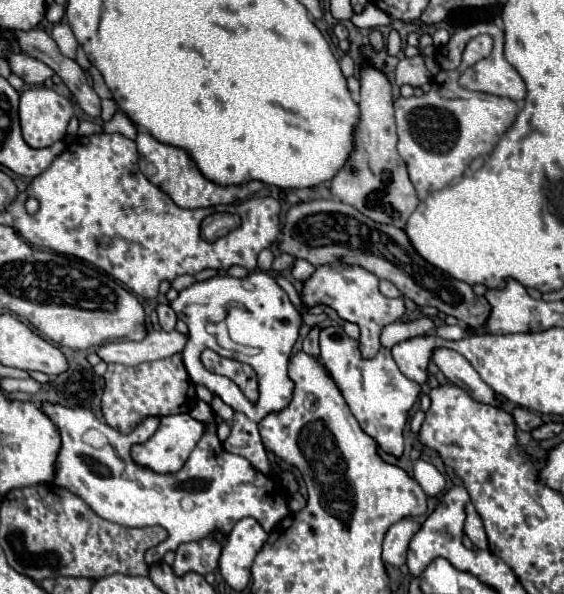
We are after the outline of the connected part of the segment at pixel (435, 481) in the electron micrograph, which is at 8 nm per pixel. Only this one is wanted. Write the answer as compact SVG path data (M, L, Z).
M415 461L413 473L415 473L417 483L423 487L425 495L435 497L435 495L439 495L439 493L445 489L445 479L443 479L443 475L441 475L431 463Z

